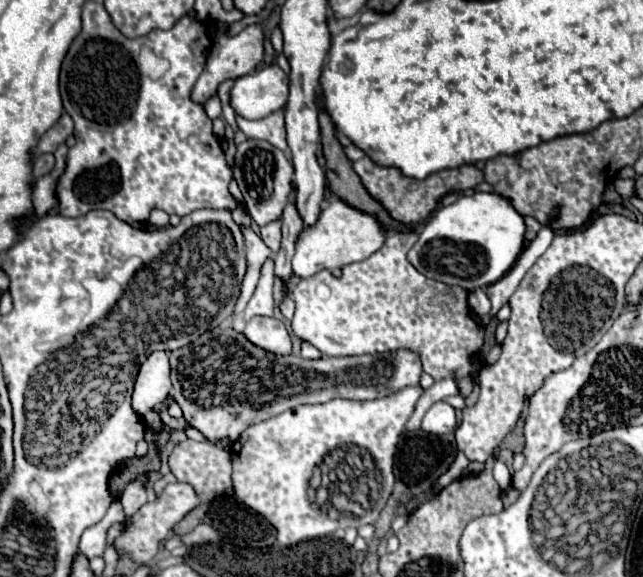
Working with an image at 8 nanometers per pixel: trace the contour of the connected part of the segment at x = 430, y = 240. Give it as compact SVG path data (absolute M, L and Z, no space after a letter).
M498 193L462 195L452 205L434 211L410 249L408 259L422 275L472 291L496 283L514 267L524 251L524 235L524 217L516 211L510 199Z

